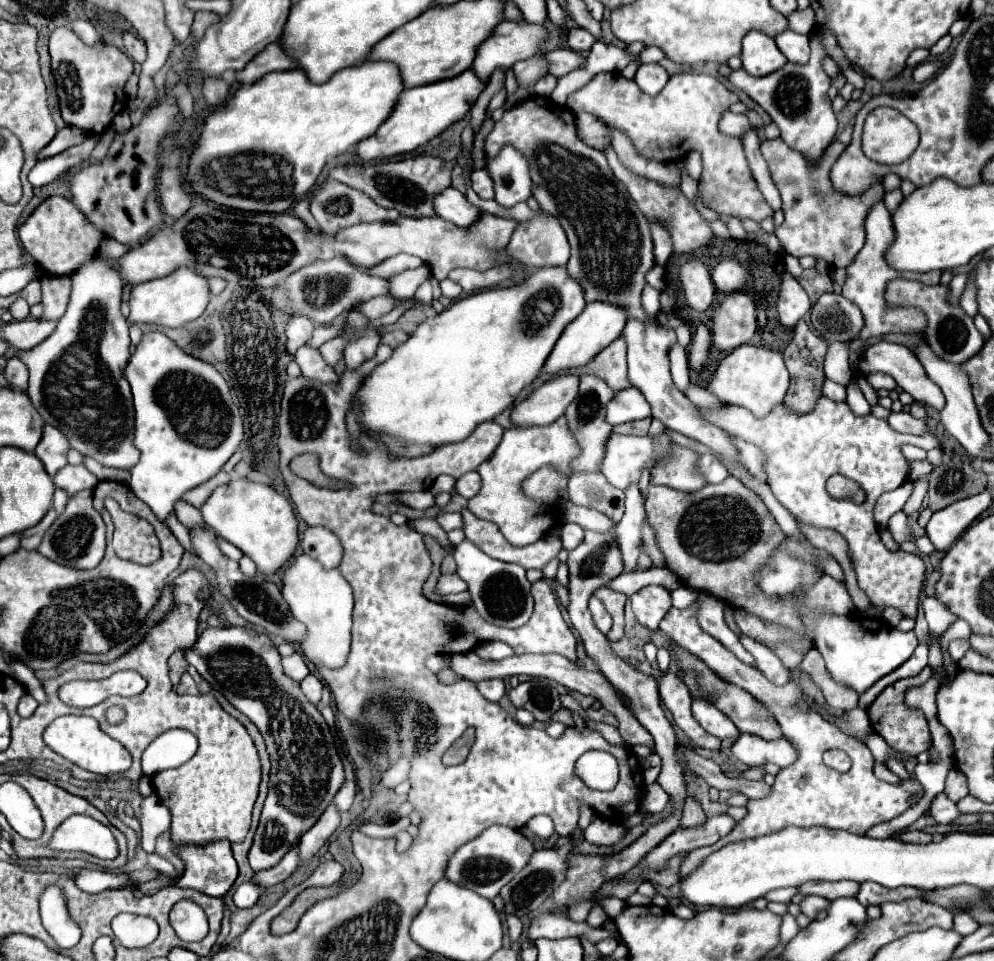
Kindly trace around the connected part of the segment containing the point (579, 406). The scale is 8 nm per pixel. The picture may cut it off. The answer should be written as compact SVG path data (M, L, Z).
M580 374L580 386L578 386L578 396L574 398L574 402L566 408L566 418L568 418L568 426L572 428L572 434L576 436L582 454L576 460L576 464L572 464L574 472L598 472L600 460L604 456L604 440L608 436L608 432L612 432L612 426L604 420L604 412L606 412L606 404L608 400L614 396L614 390L596 374Z

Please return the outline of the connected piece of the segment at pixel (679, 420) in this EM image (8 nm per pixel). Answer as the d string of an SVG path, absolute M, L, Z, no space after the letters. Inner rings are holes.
M628 320L622 338L628 344L628 378L632 380L632 386L636 386L644 398L648 400L652 408L652 418L658 418L666 428L672 428L688 438L694 438L706 446L710 446L716 454L720 454L726 462L738 468L746 468L740 460L740 452L734 446L734 442L728 438L728 434L714 424L708 424L694 404L674 386L670 378L670 362L668 362L668 348L676 342L676 334L672 328L662 328L658 324L640 324L638 320Z

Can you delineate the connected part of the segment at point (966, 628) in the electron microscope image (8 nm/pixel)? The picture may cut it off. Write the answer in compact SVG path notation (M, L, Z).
M957 619L950 628L943 634L941 640L940 640L940 645L941 643L944 643L944 645L950 644L952 640L955 639L969 639L971 635L971 628L969 624L962 620L962 619Z

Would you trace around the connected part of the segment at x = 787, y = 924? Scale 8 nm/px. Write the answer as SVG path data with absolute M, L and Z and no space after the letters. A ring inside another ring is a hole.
M784 914L782 919L784 919L784 922L780 928L780 944L788 944L788 940L790 940L792 936L796 936L796 932L798 932L800 928L798 928L798 924L796 924L796 918L794 918L794 916Z

